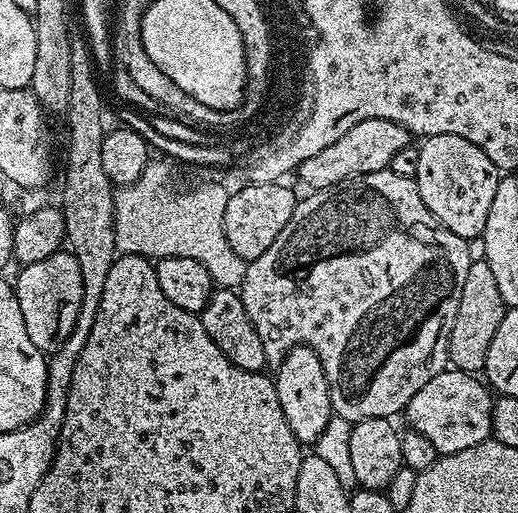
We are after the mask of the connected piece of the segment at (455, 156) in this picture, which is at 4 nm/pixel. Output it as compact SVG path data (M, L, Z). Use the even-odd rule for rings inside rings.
M428 135L421 140L419 146L419 161L413 177L415 185L420 189L420 197L424 197L424 205L444 225L444 229L452 229L456 237L467 241L474 241L483 234L485 222L488 221L489 209L492 208L492 199L496 194L500 172L498 166L472 141L464 141L464 137L455 135Z

